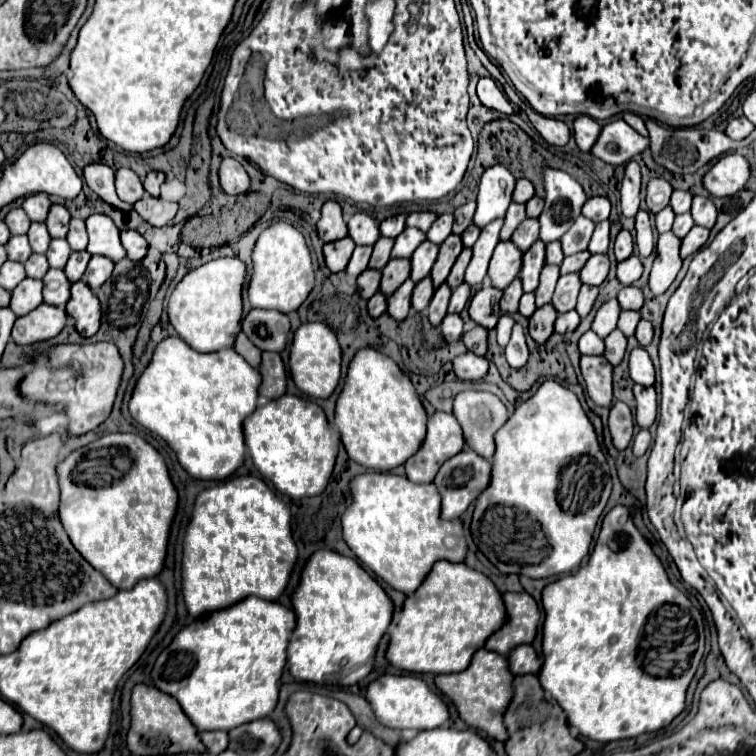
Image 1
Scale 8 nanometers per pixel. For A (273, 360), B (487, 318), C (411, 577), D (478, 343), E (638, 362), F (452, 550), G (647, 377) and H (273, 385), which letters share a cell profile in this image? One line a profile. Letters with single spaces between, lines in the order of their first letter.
A H
B
C F
D
E G

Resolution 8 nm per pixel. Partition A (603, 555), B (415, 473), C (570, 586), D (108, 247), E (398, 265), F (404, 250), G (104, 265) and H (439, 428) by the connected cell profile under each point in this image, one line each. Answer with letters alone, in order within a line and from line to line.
A C
B H
D
E
F
G

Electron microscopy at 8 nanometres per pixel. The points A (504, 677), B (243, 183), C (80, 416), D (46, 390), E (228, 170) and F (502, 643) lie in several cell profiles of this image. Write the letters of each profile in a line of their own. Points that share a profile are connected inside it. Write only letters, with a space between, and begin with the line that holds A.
A
B E
C D
F

